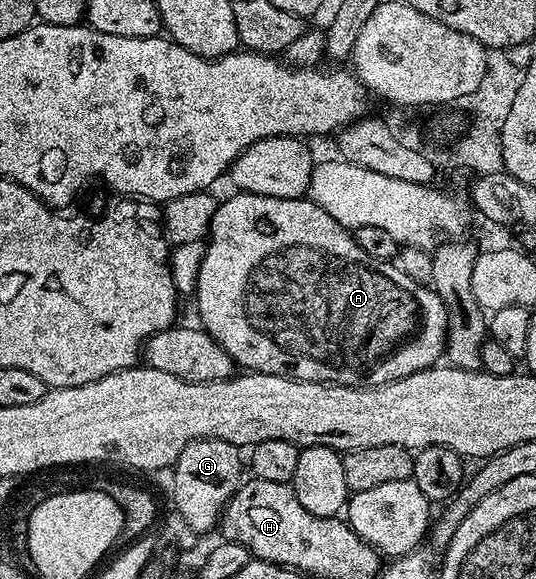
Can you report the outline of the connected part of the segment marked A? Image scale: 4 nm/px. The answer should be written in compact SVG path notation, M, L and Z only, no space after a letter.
M238 192L233 195L219 203L210 223L208 239L205 241L206 253L198 264L198 285L194 288L194 296L198 299L201 327L205 328L212 338L216 338L220 346L228 350L239 369L263 372L269 376L291 376L293 380L347 384L349 388L375 388L381 384L403 380L425 368L435 367L443 359L446 346L446 311L444 302L436 295L433 287L425 283L417 284L404 269L397 268L397 263L377 260L364 254L364 250L360 250L360 246L354 241L353 231L340 226L340 222L336 222L332 214L316 206L309 198L289 200L251 192Z

